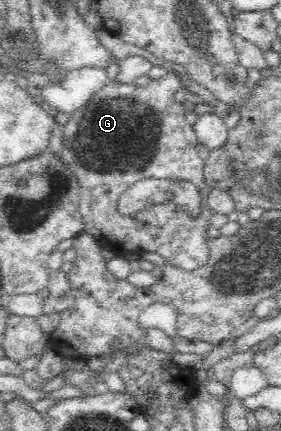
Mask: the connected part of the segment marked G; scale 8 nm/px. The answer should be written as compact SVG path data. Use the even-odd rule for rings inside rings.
M168 72L163 79L151 81L146 87L122 85L110 80L84 108L70 115L70 120L62 126L63 138L57 149L81 186L79 209L84 231L92 235L102 249L110 250L120 257L129 253L157 254L176 268L193 271L203 267L210 256L207 240L211 238L208 227L213 213L208 207L211 189L204 180L209 150L200 146L194 129L185 121L185 109L181 103L175 102L174 95L180 91L181 86L183 84L177 75ZM151 178L193 182L200 193L199 215L191 215L190 211L173 202L147 206L134 215L121 213L118 210L119 198L138 181Z

